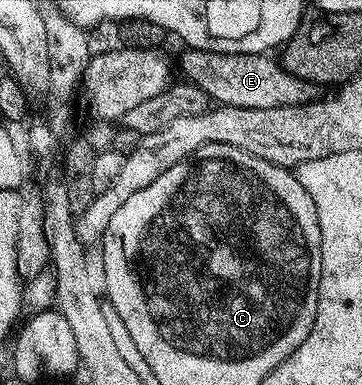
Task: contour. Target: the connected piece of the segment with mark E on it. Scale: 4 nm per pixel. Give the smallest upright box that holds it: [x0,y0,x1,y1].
[182,47,316,109]

